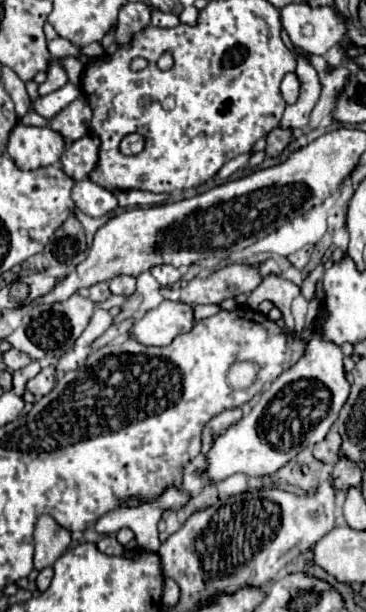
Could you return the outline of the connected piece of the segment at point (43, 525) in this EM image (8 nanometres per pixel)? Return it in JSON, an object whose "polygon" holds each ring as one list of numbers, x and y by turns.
{"polygon":[[41,516,35,526,35,570,53,566,55,560,69,548,71,534,57,526,51,516]]}

